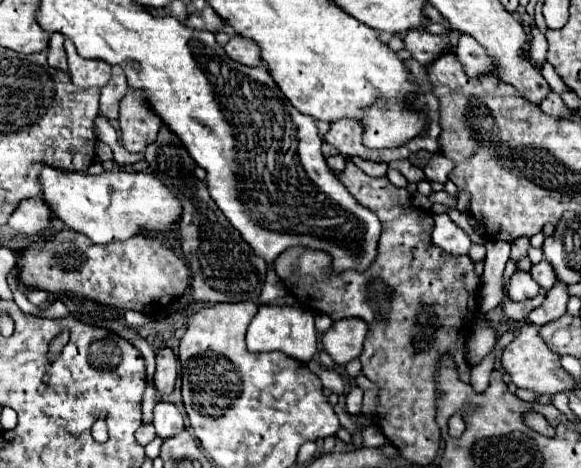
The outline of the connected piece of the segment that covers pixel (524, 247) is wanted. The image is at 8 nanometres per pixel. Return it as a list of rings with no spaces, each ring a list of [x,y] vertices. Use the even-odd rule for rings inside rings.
[[[519,238],[511,244],[511,258],[517,262],[519,258],[527,256],[527,250],[529,250],[529,238]]]

